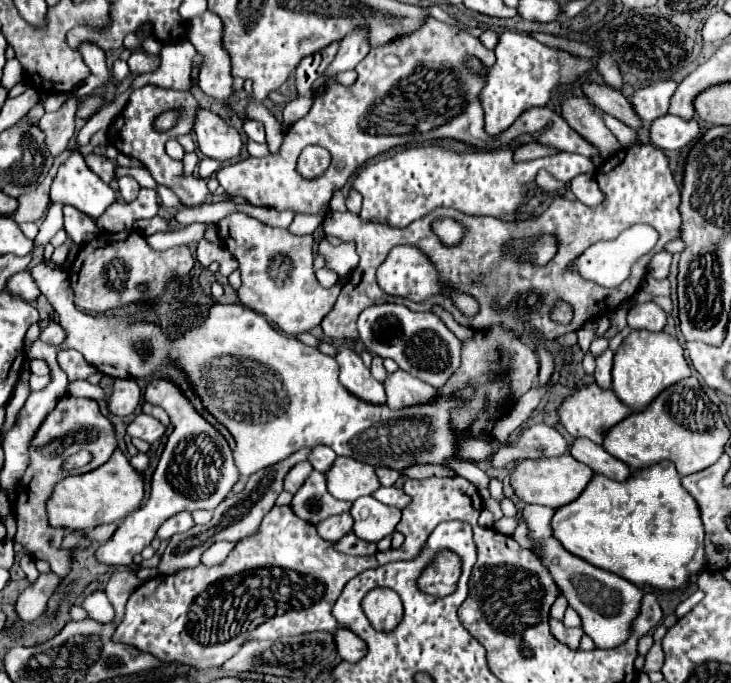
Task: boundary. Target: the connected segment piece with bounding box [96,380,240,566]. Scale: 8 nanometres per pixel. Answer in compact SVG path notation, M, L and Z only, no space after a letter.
M152 380L146 388L144 398L150 404L162 406L170 422L174 424L174 430L166 442L166 448L160 456L160 462L152 476L152 490L150 498L142 508L132 512L122 520L118 530L112 534L108 542L104 542L96 550L96 558L100 564L106 566L130 566L134 562L134 556L142 552L144 546L152 542L162 522L166 522L170 516L178 514L180 510L214 510L232 490L232 486L238 482L238 470L234 468L232 450L228 442L222 438L222 434L210 426L182 396L182 392L168 380Z

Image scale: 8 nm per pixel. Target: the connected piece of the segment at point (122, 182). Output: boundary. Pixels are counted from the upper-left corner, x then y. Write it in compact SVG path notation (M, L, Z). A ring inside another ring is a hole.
M122 176L122 178L118 178L118 186L120 186L120 194L122 194L122 198L124 198L126 202L136 200L140 186L138 186L138 182L136 182L132 176Z

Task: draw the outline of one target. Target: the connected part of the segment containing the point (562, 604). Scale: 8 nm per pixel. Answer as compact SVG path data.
M560 595L550 609L550 617L562 621L567 607L567 600Z

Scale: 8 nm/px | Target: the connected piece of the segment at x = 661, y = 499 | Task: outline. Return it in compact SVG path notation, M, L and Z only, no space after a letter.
M658 462L656 466L638 470L626 482L596 474L580 498L556 510L552 528L568 552L626 578L638 588L648 584L658 592L682 590L694 574L707 569L704 544L700 540L705 534L700 508L680 484L672 462Z

